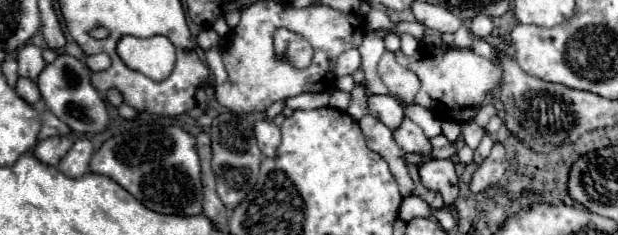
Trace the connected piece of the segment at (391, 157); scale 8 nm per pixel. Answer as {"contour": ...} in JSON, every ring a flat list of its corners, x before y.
{"contour":[[364,115,360,121,358,121,364,137,366,137,366,143,372,151,376,151,390,167,392,175,396,177,398,181,398,187,400,187,400,193,402,197,410,195,412,193,412,179,408,175,408,169,406,169,406,163,402,161,402,149,396,145,396,141,392,139,392,131,382,123,378,121,376,117,370,117,370,115]]}

